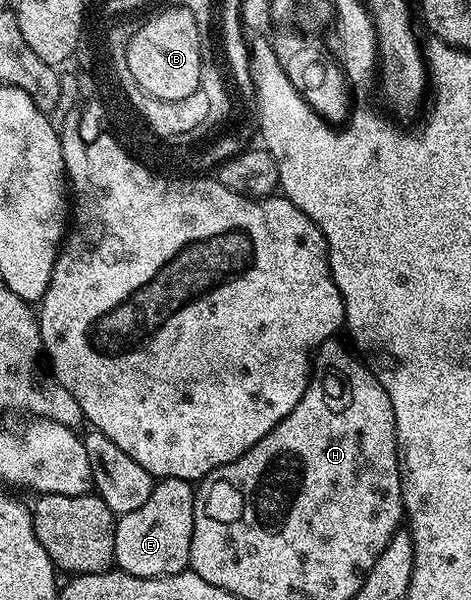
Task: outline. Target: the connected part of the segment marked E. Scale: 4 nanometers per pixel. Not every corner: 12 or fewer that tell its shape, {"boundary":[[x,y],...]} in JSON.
{"boundary":[[168,476],[115,521],[115,563],[188,571],[192,481]]}

